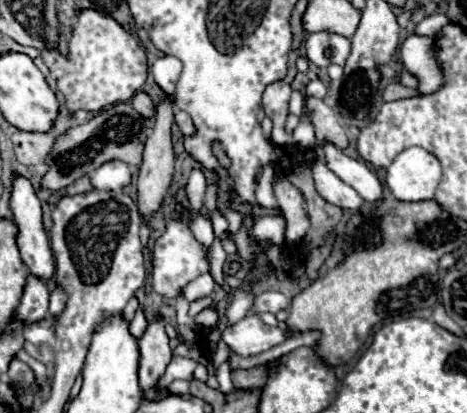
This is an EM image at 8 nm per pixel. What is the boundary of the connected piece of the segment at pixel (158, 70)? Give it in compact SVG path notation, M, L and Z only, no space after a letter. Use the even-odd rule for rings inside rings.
M165 55L161 59L157 59L151 67L151 73L157 81L157 85L163 89L163 93L167 95L175 95L175 83L181 75L181 61L177 57L171 57L171 55Z

